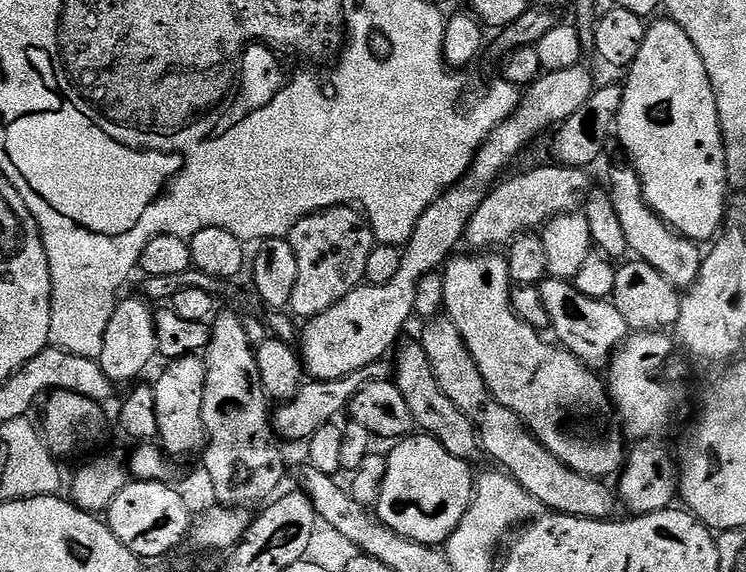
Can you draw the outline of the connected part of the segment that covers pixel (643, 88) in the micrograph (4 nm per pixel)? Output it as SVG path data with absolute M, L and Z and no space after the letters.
M656 18L648 24L646 38L642 38L642 50L638 50L638 58L629 64L626 69L628 81L622 84L624 93L620 103L620 113L616 115L616 127L614 129L615 139L620 139L620 144L624 147L624 152L628 155L627 163L640 176L640 185L644 191L646 202L651 206L673 230L679 232L681 236L688 240L697 242L711 241L713 237L721 231L726 215L726 209L730 203L730 185L728 182L728 167L726 166L726 150L724 149L724 131L720 129L720 119L718 118L718 106L714 98L714 90L710 86L710 74L706 74L706 65L702 63L702 54L690 42L686 30L678 26L671 18Z

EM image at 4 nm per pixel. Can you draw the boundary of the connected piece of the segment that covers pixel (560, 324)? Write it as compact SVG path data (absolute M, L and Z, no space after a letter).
M545 279L539 285L542 294L542 306L546 306L546 314L551 331L556 331L555 339L563 347L572 352L585 366L600 370L612 359L613 352L628 339L630 329L626 318L618 314L611 299L599 300L590 298L578 290L570 280Z

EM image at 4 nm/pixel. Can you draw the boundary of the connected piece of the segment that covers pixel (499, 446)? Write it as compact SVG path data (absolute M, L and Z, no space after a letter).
M447 318L429 319L424 324L424 333L418 336L418 342L426 350L426 358L430 358L430 370L446 398L466 414L466 418L474 426L476 436L480 440L483 455L493 460L508 475L513 476L538 502L544 504L549 513L561 516L577 516L583 520L612 520L617 515L618 496L607 488L607 483L599 479L583 476L554 458L542 442L528 427L506 406L502 406L490 394L462 334L458 334L458 326Z

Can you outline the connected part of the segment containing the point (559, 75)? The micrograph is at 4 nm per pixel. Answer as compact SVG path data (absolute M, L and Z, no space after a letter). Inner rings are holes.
M584 67L544 72L533 84L527 85L511 116L493 128L486 142L478 149L465 176L453 188L447 188L428 207L426 214L418 218L414 234L403 245L400 253L398 274L394 274L390 282L365 282L350 290L346 298L305 323L308 325L299 333L298 348L302 353L303 371L307 375L309 372L312 380L333 380L354 374L354 370L362 370L374 362L384 360L387 352L391 353L397 347L401 339L400 331L407 326L408 319L413 319L415 291L418 290L420 280L431 272L443 269L459 249L456 247L461 247L470 218L474 218L474 210L482 206L493 185L509 171L507 168L511 166L512 159L535 136L542 135L547 128L555 129L566 118L578 114L582 106L586 106L586 102L592 97L594 83L592 84L591 70Z

